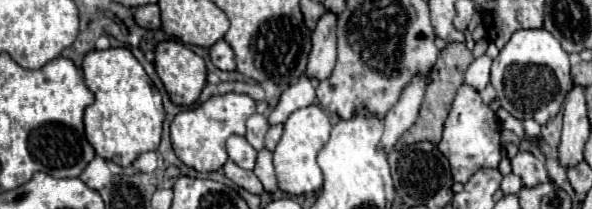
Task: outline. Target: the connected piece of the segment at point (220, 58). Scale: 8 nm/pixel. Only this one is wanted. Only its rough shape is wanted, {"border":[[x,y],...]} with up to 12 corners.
{"border":[[221,39],[211,49],[211,61],[221,71],[235,71],[233,49]]}

